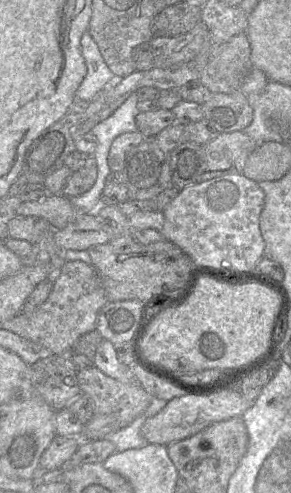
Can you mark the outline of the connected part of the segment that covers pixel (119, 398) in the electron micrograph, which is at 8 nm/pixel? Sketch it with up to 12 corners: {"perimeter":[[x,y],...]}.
{"perimeter":[[94,365],[77,372],[93,404],[81,441],[128,426],[152,398],[138,383],[123,383]]}

